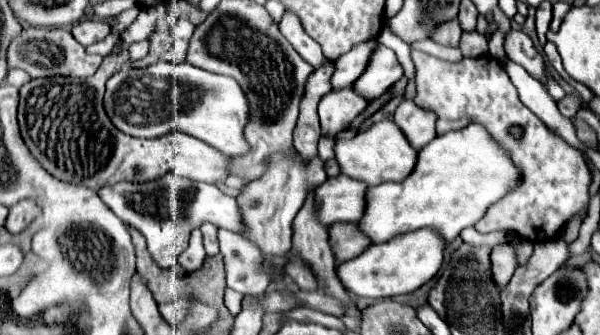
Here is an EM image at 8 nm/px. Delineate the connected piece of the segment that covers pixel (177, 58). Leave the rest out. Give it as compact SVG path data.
M177 39L175 45L165 53L165 59L169 63L181 63L181 61L185 61L185 53L187 53L187 41Z

